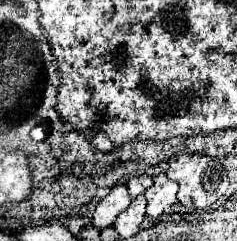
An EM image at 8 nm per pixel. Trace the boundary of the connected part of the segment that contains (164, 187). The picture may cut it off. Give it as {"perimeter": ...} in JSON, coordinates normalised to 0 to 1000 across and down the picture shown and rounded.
{"perimeter":[[[692,718],[667,726],[667,734],[650,734],[650,768],[624,784],[624,801],[608,801],[608,817],[624,826],[624,859],[616,859],[624,900],[658,909],[700,867],[717,867],[726,851],[743,851],[751,842],[743,801],[751,801],[743,751],[717,751]]]}

